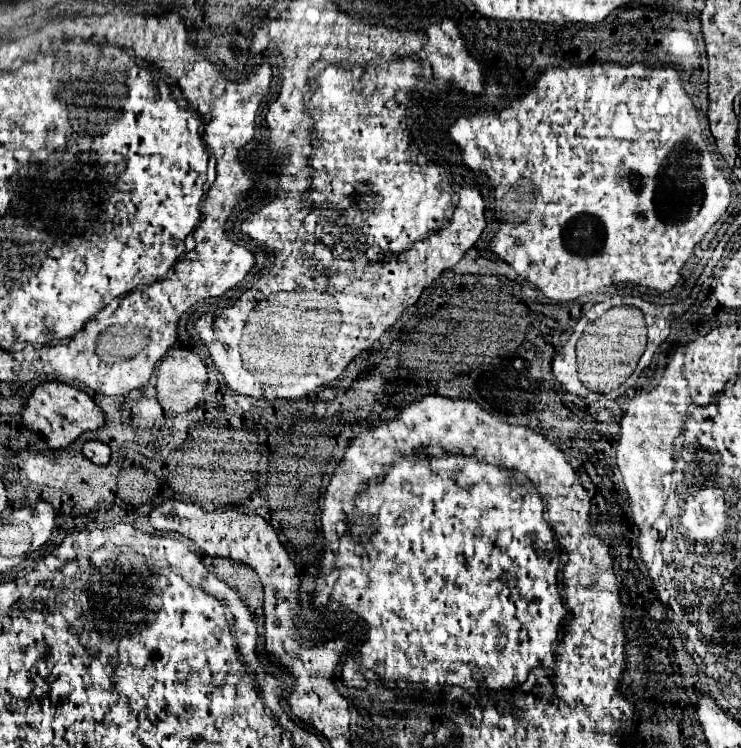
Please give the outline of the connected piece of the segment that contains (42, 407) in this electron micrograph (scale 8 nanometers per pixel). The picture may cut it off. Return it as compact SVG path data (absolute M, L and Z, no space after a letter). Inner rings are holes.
M45 382L35 388L31 398L27 400L25 408L21 410L23 426L35 434L41 434L49 448L65 448L73 440L77 440L87 430L97 430L105 418L97 404L81 390L61 384L61 382Z

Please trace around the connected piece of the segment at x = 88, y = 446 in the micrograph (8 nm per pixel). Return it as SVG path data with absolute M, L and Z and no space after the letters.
M87 440L83 444L83 454L95 462L95 464L107 464L109 462L109 456L111 456L111 450L105 442L99 442L99 440Z

